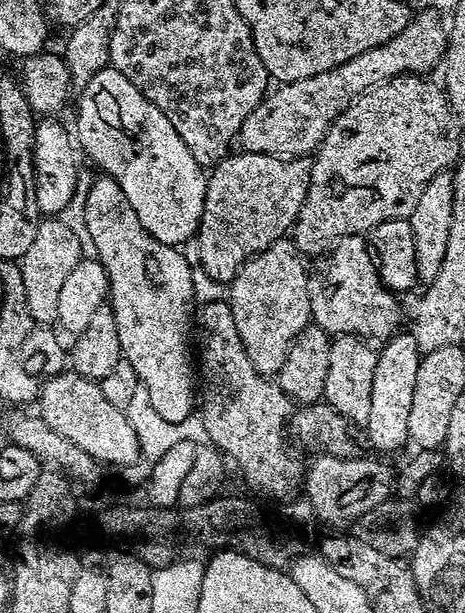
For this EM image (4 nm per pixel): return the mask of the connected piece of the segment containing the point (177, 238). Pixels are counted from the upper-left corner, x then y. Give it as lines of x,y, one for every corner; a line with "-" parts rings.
111,67
98,71
94,79
82,90
80,101
80,137
78,133
78,145
84,149
101,165
107,176
113,177
126,191
126,199
130,199
130,207
138,215
138,219
144,221
146,231
154,239
158,239
167,245
183,246
183,241
191,242
200,228
202,211
206,203
206,187
208,179
205,166
194,159
190,147
174,131
170,119
161,109
154,107
150,99
142,95
126,75
122,75
117,69

